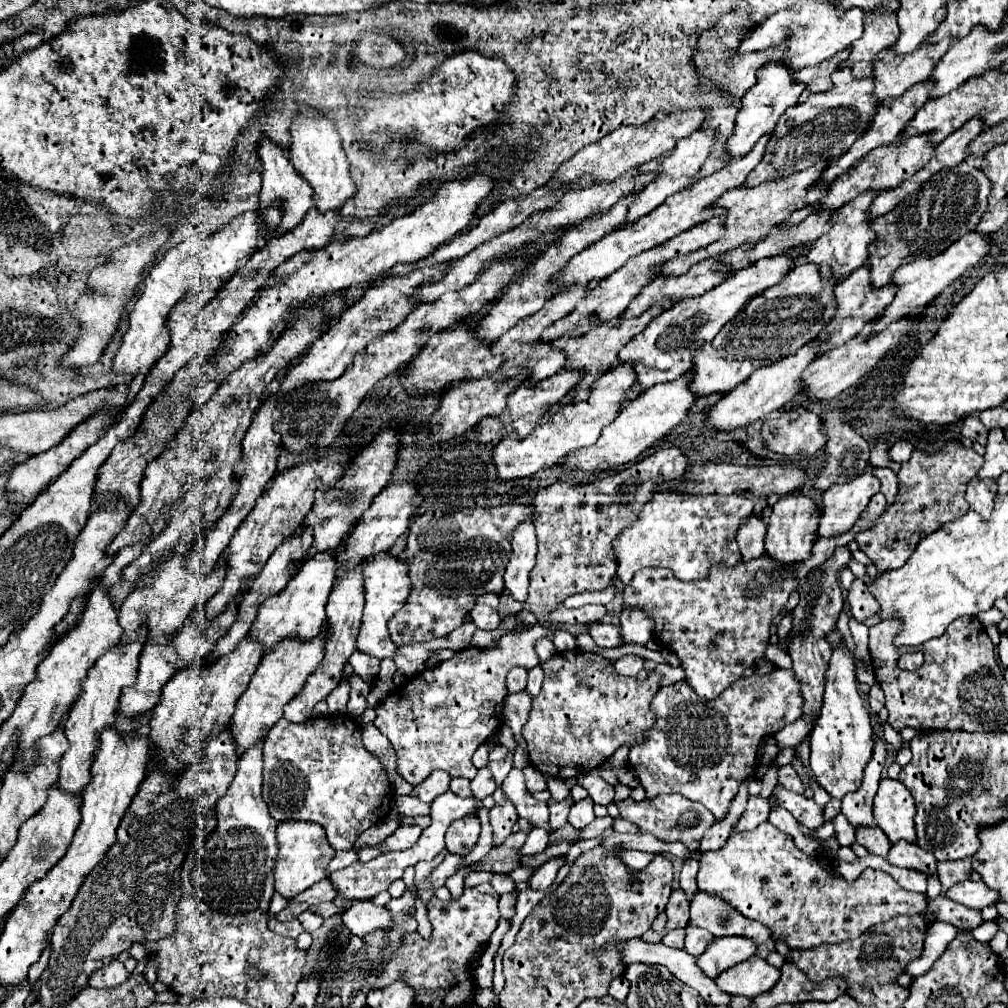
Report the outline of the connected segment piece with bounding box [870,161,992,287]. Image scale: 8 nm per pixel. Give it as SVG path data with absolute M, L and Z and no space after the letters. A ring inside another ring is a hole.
M966 161L962 165L956 165L954 169L944 169L940 173L936 173L934 177L930 177L930 181L926 181L924 185L920 185L920 189L912 191L904 201L900 201L890 213L874 219L872 229L876 229L876 235L880 239L872 241L870 245L870 267L872 267L872 285L874 287L882 287L892 283L892 277L896 273L896 269L908 261L914 261L916 257L926 257L932 253L940 253L944 251L952 241L960 239L964 233L972 231L984 209L986 209L986 197L990 193L992 183L988 181L988 177L984 173L980 173L978 167L968 165Z

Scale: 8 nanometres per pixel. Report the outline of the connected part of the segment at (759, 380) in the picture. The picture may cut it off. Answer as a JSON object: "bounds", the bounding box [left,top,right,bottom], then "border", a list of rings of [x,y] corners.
{"bounds":[708,339,826,429],"border":[[[812,339],[808,345],[800,347],[798,353],[788,355],[772,365],[760,367],[756,369],[756,373],[752,373],[752,377],[748,377],[748,381],[740,383],[736,389],[732,389],[730,393],[726,393],[722,397],[722,401],[718,401],[710,413],[708,413],[708,427],[712,429],[736,429],[748,423],[754,423],[758,419],[764,419],[766,415],[770,415],[774,409],[784,407],[786,403],[790,403],[800,391],[802,391],[802,371],[818,357],[818,347],[824,343],[826,339]]]}

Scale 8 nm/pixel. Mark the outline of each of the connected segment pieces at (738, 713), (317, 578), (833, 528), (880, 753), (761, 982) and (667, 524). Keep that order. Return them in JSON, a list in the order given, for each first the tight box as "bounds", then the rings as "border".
[{"bounds":[628,669,802,819],"border":[[[774,669],[768,677],[750,675],[746,679],[738,679],[724,693],[720,693],[716,701],[704,701],[696,697],[686,681],[678,681],[674,685],[662,687],[654,695],[650,709],[656,715],[656,723],[652,729],[648,729],[648,739],[630,749],[628,763],[640,779],[640,785],[646,789],[648,799],[654,799],[662,793],[680,793],[690,801],[702,803],[716,819],[722,819],[730,801],[738,793],[738,787],[756,771],[758,745],[764,741],[764,737],[774,735],[788,723],[796,721],[802,713],[802,705],[802,683],[796,681],[790,669]]]},{"bounds":[250,551,338,651],"border":[[[322,551],[306,559],[292,581],[260,605],[258,617],[250,629],[252,637],[260,641],[266,651],[270,651],[282,637],[300,637],[302,641],[316,637],[326,621],[326,603],[332,593],[332,581],[336,579],[336,567],[338,561],[334,551]]]},{"bounds":[816,473,880,537],"border":[[[862,473],[850,483],[832,485],[822,493],[822,519],[816,535],[832,537],[846,533],[858,521],[874,493],[880,491],[880,481],[872,473]]]},{"bounds":[841,735,886,827],"border":[[[874,735],[872,759],[864,769],[861,786],[856,792],[848,793],[842,799],[841,813],[853,827],[877,826],[874,821],[873,802],[884,765],[886,765],[886,745],[878,735]]]},{"bounds":[716,955,780,999],"border":[[[754,955],[744,963],[734,965],[732,969],[720,973],[716,977],[716,985],[730,995],[742,995],[754,999],[760,993],[772,989],[778,983],[778,979],[780,979],[780,969],[768,965],[766,959]]]},{"bounds":[614,489,752,585],"border":[[[676,489],[658,491],[654,499],[648,505],[644,505],[644,509],[638,515],[638,521],[632,527],[628,527],[626,533],[620,533],[620,537],[614,541],[614,553],[618,559],[616,575],[624,585],[628,585],[634,573],[640,571],[642,567],[668,567],[676,573],[680,581],[696,581],[708,577],[712,563],[722,561],[726,565],[736,565],[740,561],[736,545],[736,529],[740,527],[740,521],[750,515],[752,515],[752,501],[748,501],[744,493],[694,495]]]}]

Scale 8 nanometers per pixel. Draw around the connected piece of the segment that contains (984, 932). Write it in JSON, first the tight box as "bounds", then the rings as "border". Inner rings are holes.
{"bounds":[972,921,998,943],"border":[[[985,921],[982,925],[972,930],[972,936],[981,943],[989,943],[998,930],[996,923]]]}

